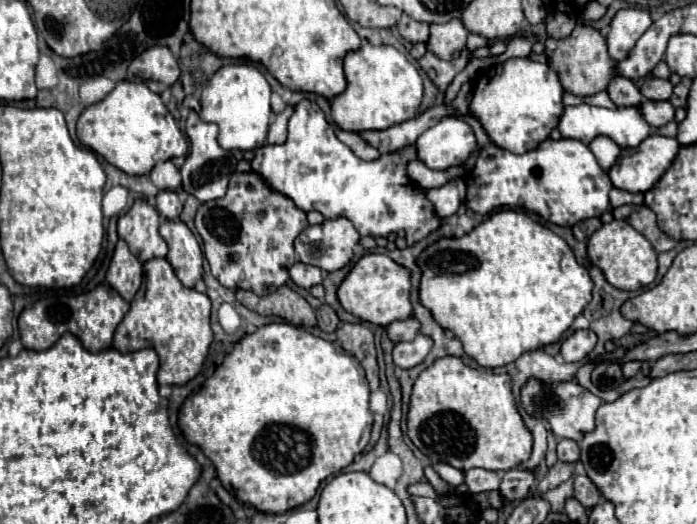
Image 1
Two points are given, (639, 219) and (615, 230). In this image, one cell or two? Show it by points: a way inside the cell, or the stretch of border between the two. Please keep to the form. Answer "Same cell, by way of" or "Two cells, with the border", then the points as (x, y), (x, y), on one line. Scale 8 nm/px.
Two cells, with the border (613, 220), (627, 221), (636, 231), (642, 233), (650, 241), (657, 254)

